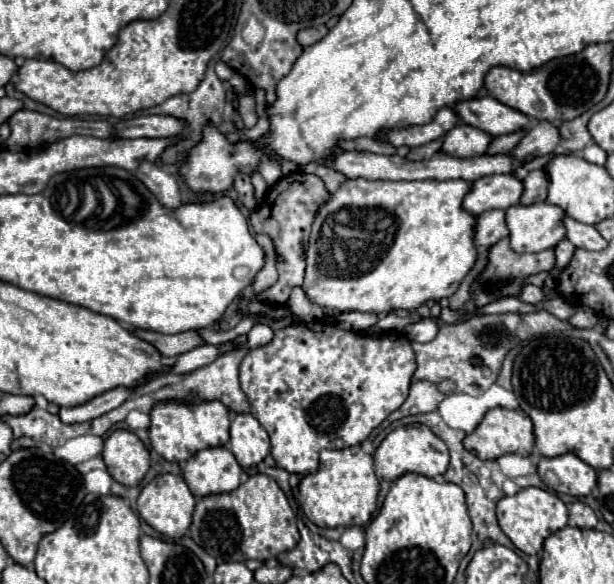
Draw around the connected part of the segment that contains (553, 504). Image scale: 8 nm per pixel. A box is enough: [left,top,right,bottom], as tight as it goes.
[497,488,567,554]

